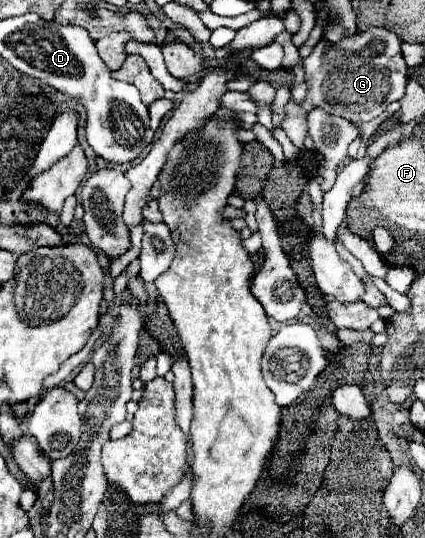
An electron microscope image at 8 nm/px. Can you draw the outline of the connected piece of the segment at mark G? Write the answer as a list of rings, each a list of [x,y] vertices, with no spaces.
[[[368,28],[366,32],[344,36],[340,42],[322,38],[314,46],[312,54],[304,60],[308,84],[306,100],[302,106],[288,102],[288,116],[280,126],[294,146],[304,148],[304,138],[308,132],[306,114],[314,106],[320,106],[328,114],[342,116],[354,124],[362,124],[380,116],[390,102],[400,100],[408,82],[408,66],[402,56],[402,44],[404,42],[398,38],[398,34],[392,34],[386,28]]]

